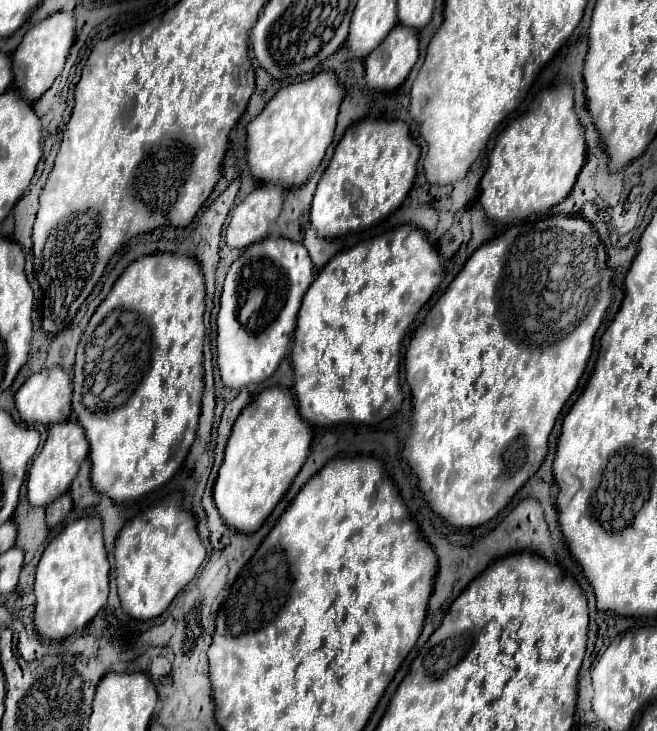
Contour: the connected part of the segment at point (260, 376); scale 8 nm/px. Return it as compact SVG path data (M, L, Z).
M265 238L251 244L229 268L217 314L217 366L225 386L243 388L267 380L291 342L301 300L315 280L313 262L303 244Z

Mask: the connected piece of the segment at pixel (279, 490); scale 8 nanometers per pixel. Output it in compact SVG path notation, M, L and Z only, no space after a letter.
M281 386L263 390L239 414L225 448L225 460L213 488L213 500L223 522L245 534L259 530L305 464L309 446L311 428L297 414L293 394Z

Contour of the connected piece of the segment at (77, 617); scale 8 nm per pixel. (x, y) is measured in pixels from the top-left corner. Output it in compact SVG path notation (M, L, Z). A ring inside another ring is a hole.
M95 516L79 518L63 528L45 548L35 578L35 628L41 636L61 640L85 628L105 606L109 594L109 562L103 546L101 520Z

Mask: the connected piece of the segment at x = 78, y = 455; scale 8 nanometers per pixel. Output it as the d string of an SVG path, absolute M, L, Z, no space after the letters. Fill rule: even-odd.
M67 420L61 424L49 426L49 436L43 444L41 454L33 460L29 476L27 476L27 498L33 506L47 506L61 494L65 494L73 482L73 478L79 472L81 462L89 454L89 442L85 438L85 430L81 430L81 424L75 420Z

